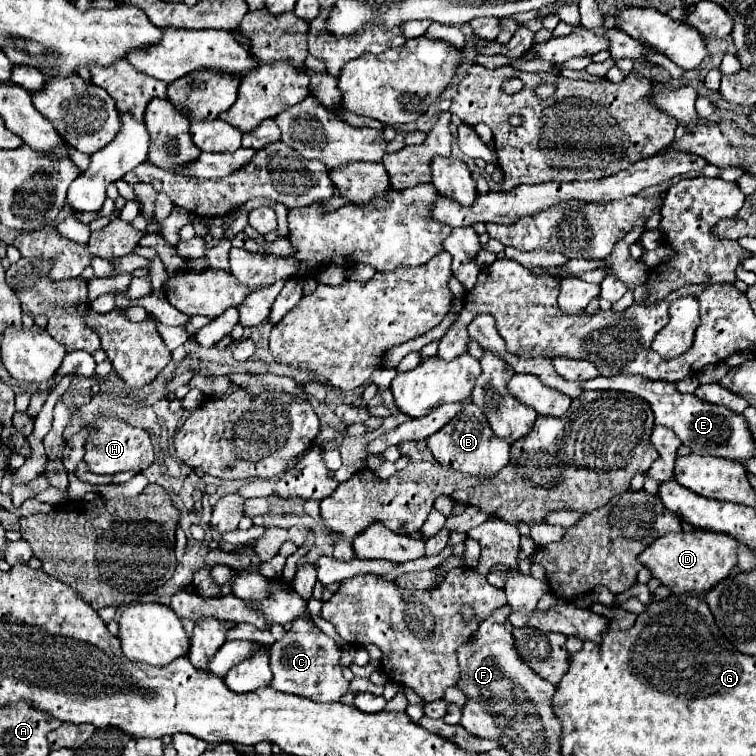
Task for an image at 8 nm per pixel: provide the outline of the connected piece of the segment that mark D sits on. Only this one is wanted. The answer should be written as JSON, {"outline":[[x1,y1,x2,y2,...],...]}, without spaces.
{"outline":[[694,530,694,532,680,532,680,534,666,534,654,540,640,556,644,568,650,570,652,578,660,584,668,586,674,594,704,594,712,590,718,582,730,576,732,568,738,564,736,558,738,544,730,536,720,536,716,532]]}

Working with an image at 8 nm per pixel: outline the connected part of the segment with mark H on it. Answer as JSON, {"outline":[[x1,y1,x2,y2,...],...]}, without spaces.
{"outline":[[98,416,92,426,96,430,88,438,84,462,94,474,118,474,118,472,128,472,128,470,140,472,156,460,152,440,146,430,134,428,118,418,106,418,106,416]]}

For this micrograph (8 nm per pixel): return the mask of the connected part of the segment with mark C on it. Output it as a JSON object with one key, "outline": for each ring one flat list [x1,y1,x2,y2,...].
{"outline":[[304,614,292,622,292,628,270,650,270,668,274,674,270,686,278,692,290,692,314,702,338,702,348,692,348,682,342,676,342,668,338,668,338,660,338,644,318,630,312,618]]}

